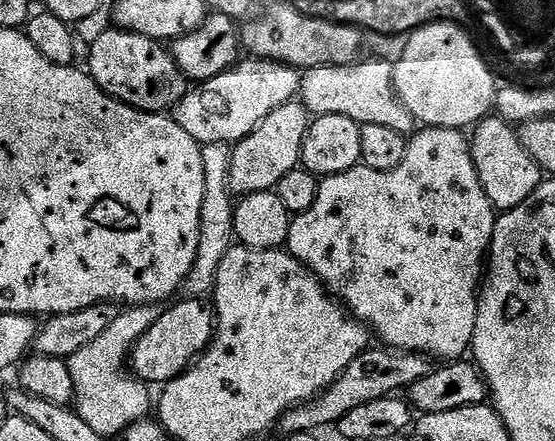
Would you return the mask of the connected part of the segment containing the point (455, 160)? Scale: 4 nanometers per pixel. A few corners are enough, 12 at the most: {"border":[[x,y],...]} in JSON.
{"border":[[460,129],[324,178],[287,251],[382,346],[470,352],[498,214]]}

